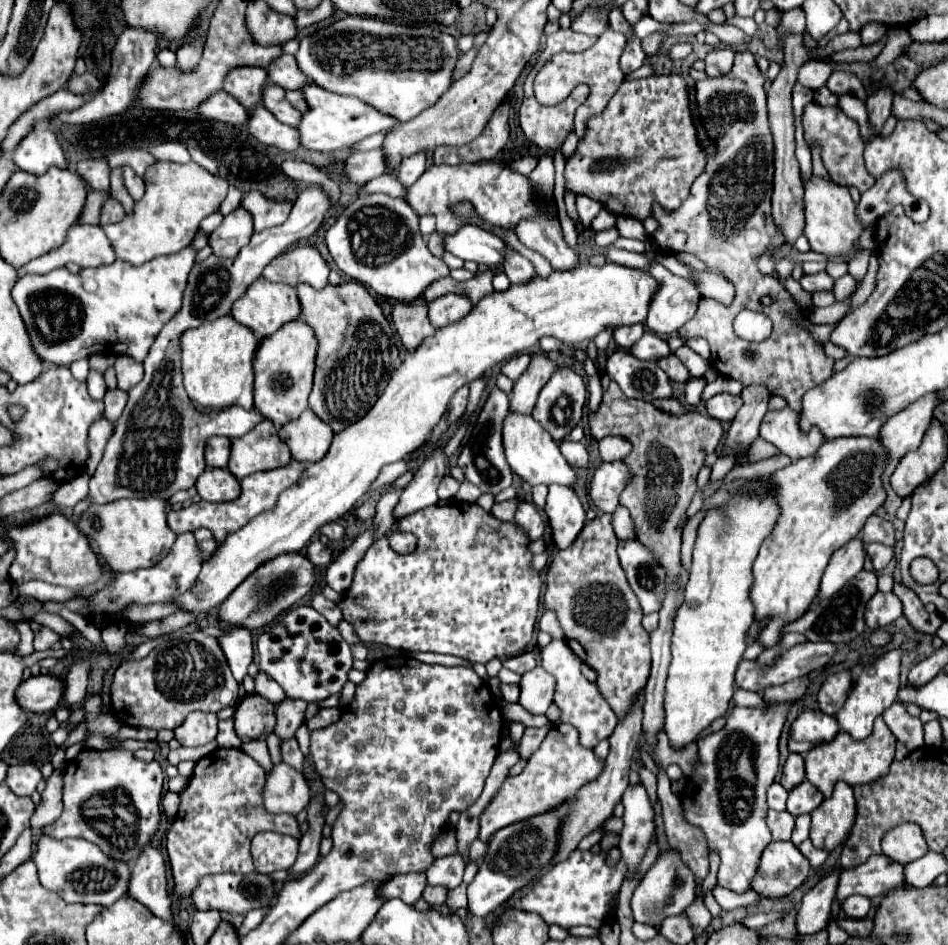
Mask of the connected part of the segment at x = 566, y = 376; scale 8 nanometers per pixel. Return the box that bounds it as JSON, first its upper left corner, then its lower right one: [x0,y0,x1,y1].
[531,367,587,441]

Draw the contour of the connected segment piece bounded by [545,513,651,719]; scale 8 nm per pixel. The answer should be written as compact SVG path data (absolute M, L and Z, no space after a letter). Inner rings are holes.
M603 513L589 521L579 537L551 561L545 607L557 613L573 653L597 671L601 695L621 719L635 707L637 693L647 685L651 651L649 633L641 629L641 607L625 581L625 571L617 557L617 537L611 517Z

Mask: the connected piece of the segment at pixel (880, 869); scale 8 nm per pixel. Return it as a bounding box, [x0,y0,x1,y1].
[835,855,903,905]

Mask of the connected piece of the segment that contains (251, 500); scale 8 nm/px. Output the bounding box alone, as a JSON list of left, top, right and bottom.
[167,461,305,541]

